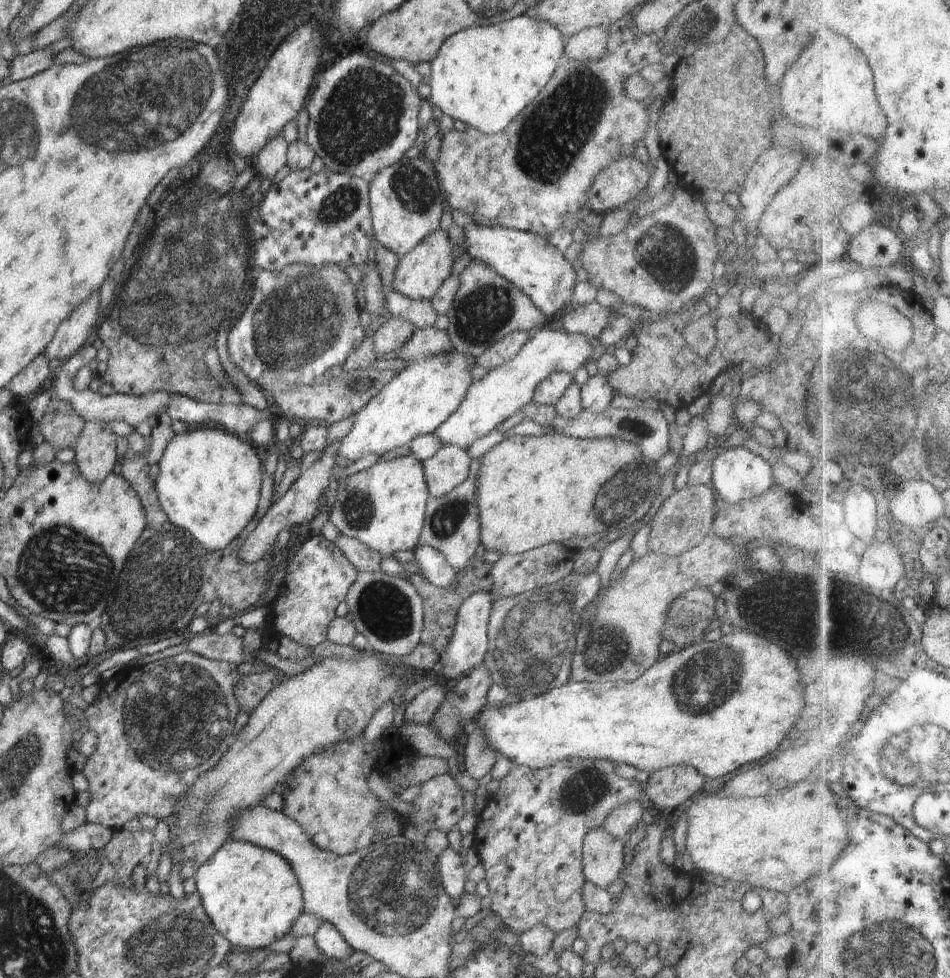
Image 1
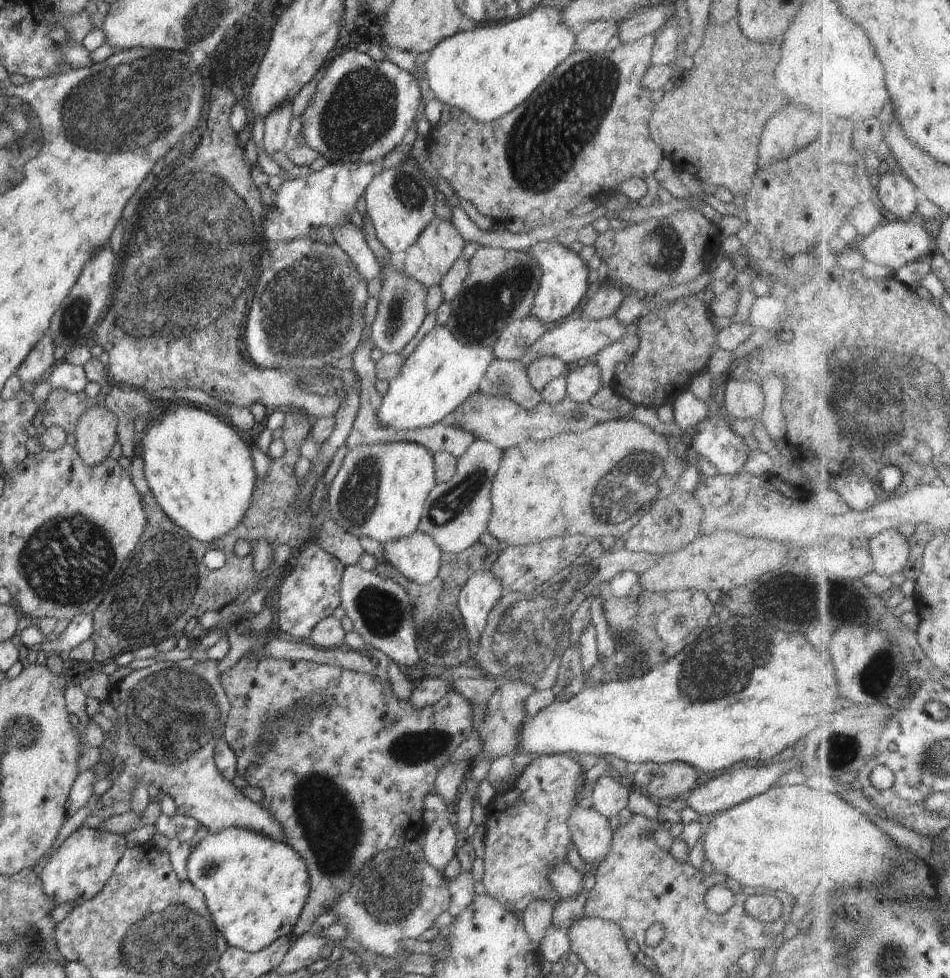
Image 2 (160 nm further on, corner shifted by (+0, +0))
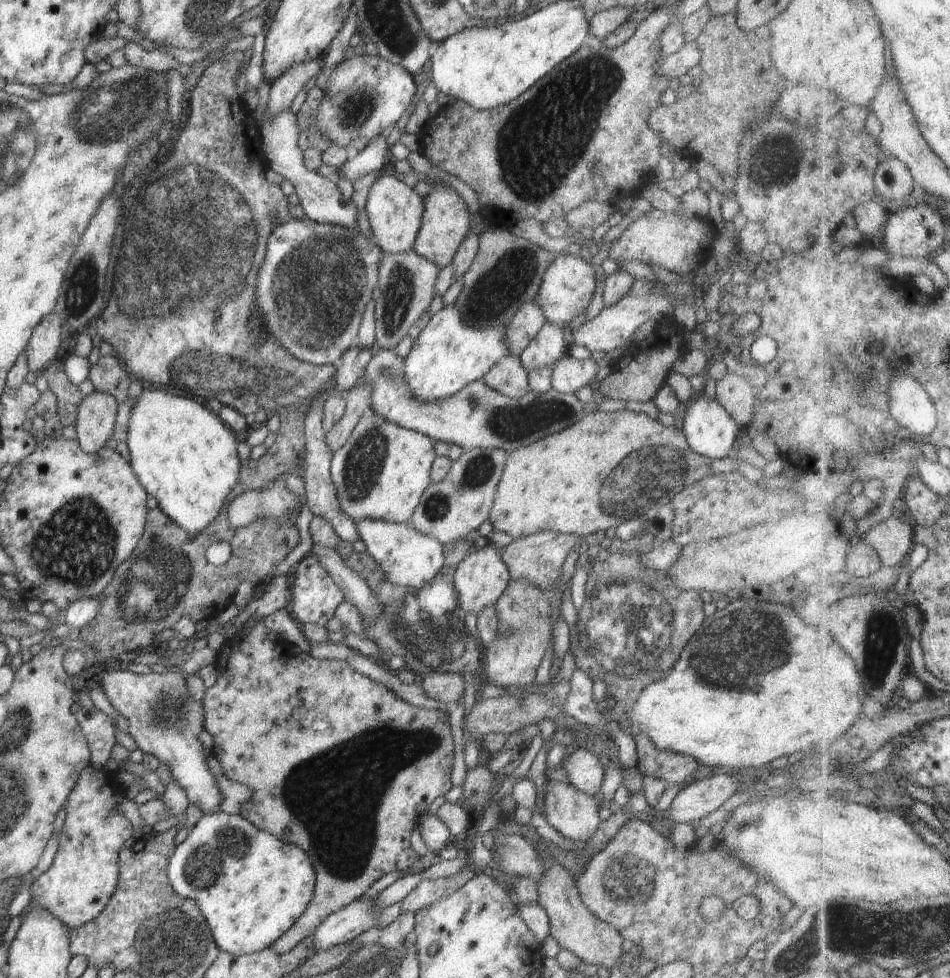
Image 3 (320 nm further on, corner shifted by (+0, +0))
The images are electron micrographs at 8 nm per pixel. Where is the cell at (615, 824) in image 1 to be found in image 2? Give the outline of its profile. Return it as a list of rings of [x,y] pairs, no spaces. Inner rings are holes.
[[[602,775],[592,786],[593,796],[590,804],[600,811],[607,819],[619,814],[627,806],[628,783],[616,775]]]

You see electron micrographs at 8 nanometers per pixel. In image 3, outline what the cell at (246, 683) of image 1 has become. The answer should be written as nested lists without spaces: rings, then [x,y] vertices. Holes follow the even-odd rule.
[[[254,622],[252,626],[248,626],[248,628],[243,628],[241,631],[235,633],[235,637],[231,639],[226,639],[223,643],[223,647],[220,649],[218,647],[214,647],[214,656],[212,659],[212,665],[218,670],[218,680],[211,687],[207,688],[203,700],[204,700],[204,728],[206,731],[212,735],[214,738],[214,742],[212,742],[212,755],[216,758],[216,760],[222,766],[222,770],[224,770],[225,777],[229,780],[234,780],[234,782],[238,782],[239,784],[244,784],[244,786],[248,786],[250,790],[252,790],[252,796],[250,796],[249,800],[246,800],[242,806],[240,806],[240,814],[242,818],[246,818],[251,824],[259,827],[260,830],[267,831],[269,834],[272,834],[275,838],[278,838],[281,842],[292,844],[296,846],[296,848],[300,848],[309,858],[310,863],[312,864],[312,868],[314,868],[314,874],[316,876],[315,888],[314,888],[314,896],[312,896],[312,901],[306,910],[304,910],[304,914],[302,917],[288,930],[279,940],[276,940],[272,946],[270,946],[270,950],[274,950],[274,952],[278,952],[278,954],[285,954],[290,950],[293,950],[300,944],[300,942],[304,941],[310,934],[314,934],[314,930],[330,916],[330,914],[339,912],[342,908],[346,908],[349,906],[354,900],[361,898],[364,893],[372,886],[377,880],[386,876],[390,872],[402,872],[411,868],[414,864],[416,864],[418,856],[416,856],[415,851],[411,846],[411,835],[414,831],[414,826],[416,826],[415,820],[421,818],[424,815],[424,812],[428,810],[428,806],[436,800],[436,798],[445,797],[448,791],[451,790],[451,773],[453,770],[454,761],[454,742],[451,731],[451,724],[449,721],[450,713],[447,712],[436,712],[436,710],[431,710],[428,708],[419,708],[418,706],[411,706],[408,702],[401,700],[398,696],[394,695],[386,686],[382,686],[382,684],[378,682],[373,682],[370,678],[362,674],[358,674],[354,668],[348,666],[348,664],[344,664],[344,662],[338,662],[338,660],[320,660],[318,658],[314,658],[314,656],[309,655],[308,653],[304,653],[300,651],[294,644],[290,644],[287,642],[282,642],[279,639],[276,639],[274,635],[270,635],[269,631],[266,629],[266,626],[262,624],[262,622]]]

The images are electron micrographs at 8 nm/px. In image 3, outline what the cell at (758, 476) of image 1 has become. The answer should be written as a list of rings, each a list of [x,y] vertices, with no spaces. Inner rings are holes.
[[[705,394],[696,400],[690,400],[689,405],[686,405],[686,412],[678,424],[686,438],[688,447],[696,454],[712,460],[731,456],[739,425],[714,398],[709,398]]]

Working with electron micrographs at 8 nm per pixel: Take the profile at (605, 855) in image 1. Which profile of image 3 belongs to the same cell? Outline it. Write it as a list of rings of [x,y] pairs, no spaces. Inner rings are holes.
[[[547,779],[546,790],[544,790],[544,812],[545,820],[554,828],[564,839],[572,840],[574,843],[587,842],[597,832],[600,826],[598,811],[600,799],[592,798],[584,792],[577,790],[567,781],[556,782]],[[599,801],[599,802],[598,802]]]

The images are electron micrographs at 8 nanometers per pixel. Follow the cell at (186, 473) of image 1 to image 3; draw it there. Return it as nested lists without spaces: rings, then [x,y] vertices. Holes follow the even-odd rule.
[[[146,385],[131,410],[127,435],[130,449],[129,464],[146,493],[157,500],[159,510],[174,524],[188,530],[190,535],[200,534],[204,526],[207,529],[214,524],[224,501],[240,478],[242,464],[233,432],[217,418],[216,413],[212,414],[211,410],[204,408],[200,402],[192,398],[168,394],[158,387]]]

